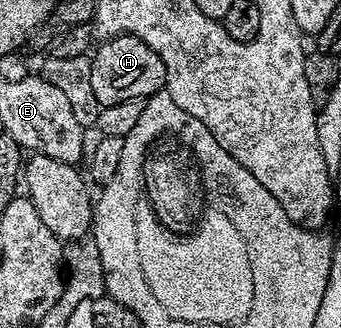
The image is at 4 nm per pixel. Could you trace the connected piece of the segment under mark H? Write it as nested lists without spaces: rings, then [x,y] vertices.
[[[119,34],[100,41],[94,47],[90,60],[93,96],[97,96],[100,107],[121,104],[123,100],[146,100],[166,87],[167,73],[161,56],[157,56],[157,52],[153,52],[145,40],[137,40],[137,36],[132,34]]]

